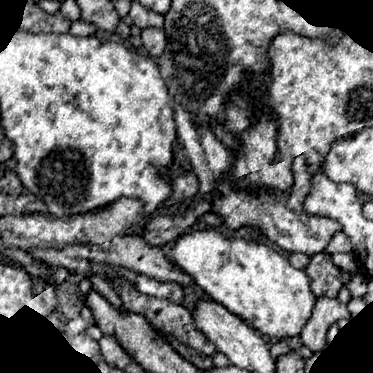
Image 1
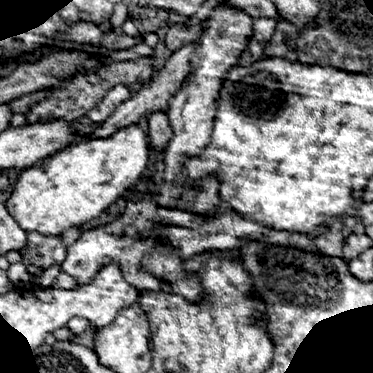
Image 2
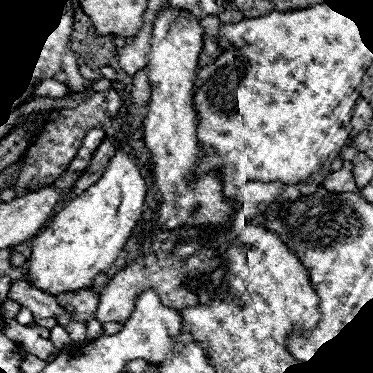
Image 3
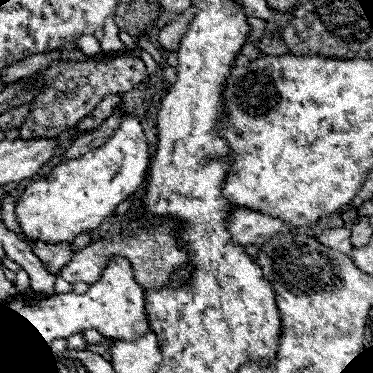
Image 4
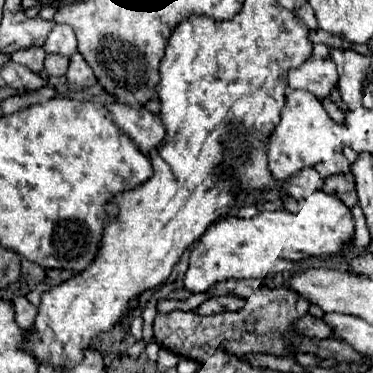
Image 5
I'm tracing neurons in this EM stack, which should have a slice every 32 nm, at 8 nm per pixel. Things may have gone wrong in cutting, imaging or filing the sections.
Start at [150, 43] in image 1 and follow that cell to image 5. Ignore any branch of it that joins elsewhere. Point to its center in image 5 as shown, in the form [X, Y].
[79, 73]

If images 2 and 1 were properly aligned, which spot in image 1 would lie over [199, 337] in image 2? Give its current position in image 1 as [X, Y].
[302, 107]

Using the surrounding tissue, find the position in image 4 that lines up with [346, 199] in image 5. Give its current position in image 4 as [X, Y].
[44, 247]

